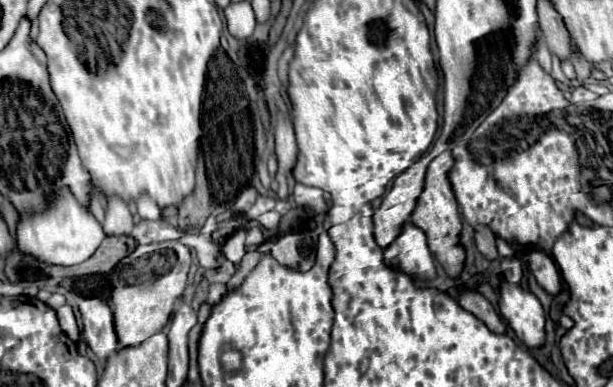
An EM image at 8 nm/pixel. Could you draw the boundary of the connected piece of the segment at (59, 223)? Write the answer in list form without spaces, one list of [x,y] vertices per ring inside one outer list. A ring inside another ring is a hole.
[[[61,187],[51,207],[43,213],[21,217],[17,223],[17,247],[25,255],[33,255],[43,263],[79,265],[87,261],[103,241],[103,227],[97,219],[73,197],[67,187]]]

